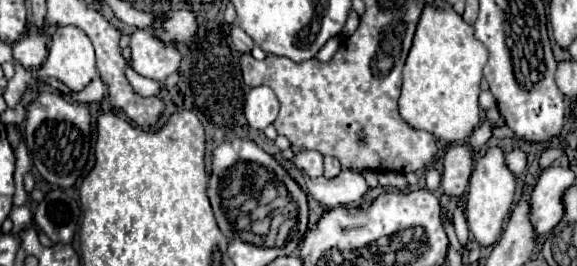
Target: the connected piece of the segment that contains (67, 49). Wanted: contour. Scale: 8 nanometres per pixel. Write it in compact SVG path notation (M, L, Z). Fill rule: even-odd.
M75 26L57 28L51 38L47 62L37 70L37 74L43 78L53 76L69 90L81 92L93 78L99 76L93 44L85 32Z

